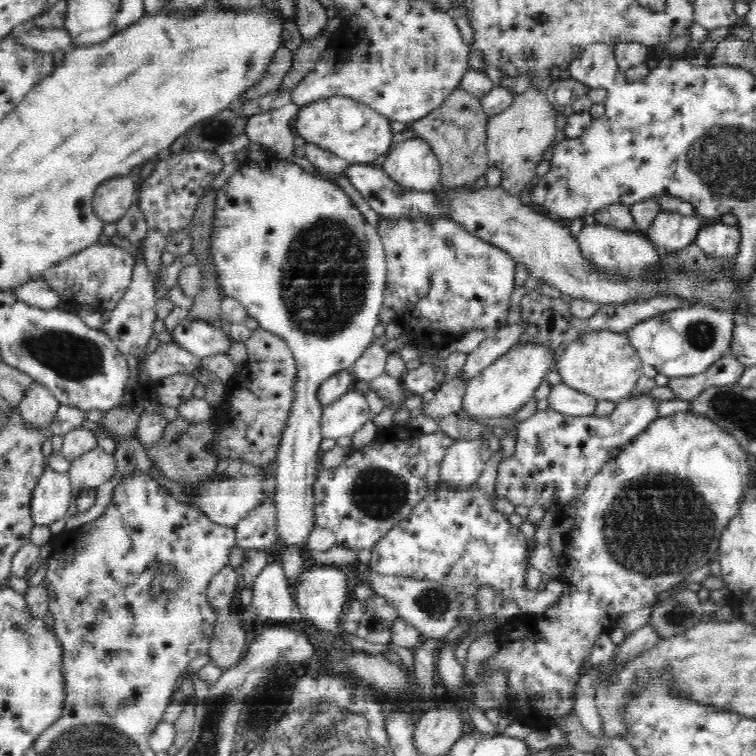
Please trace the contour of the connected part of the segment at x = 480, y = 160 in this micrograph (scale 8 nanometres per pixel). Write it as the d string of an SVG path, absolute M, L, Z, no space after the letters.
M462 89L452 90L440 107L428 112L420 120L406 123L406 130L414 132L413 137L428 144L441 167L439 188L443 191L457 191L470 186L486 175L489 157L486 151L487 116L482 111L481 100Z

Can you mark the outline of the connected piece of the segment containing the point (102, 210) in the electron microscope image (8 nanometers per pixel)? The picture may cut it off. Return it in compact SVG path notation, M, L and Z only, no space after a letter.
M131 176L118 177L100 185L95 192L92 209L104 224L117 222L137 200L137 185Z

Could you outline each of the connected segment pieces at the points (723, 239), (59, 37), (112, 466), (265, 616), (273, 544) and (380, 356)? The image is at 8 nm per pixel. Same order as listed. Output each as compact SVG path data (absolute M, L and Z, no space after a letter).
M711 221L701 229L695 243L698 251L710 259L735 257L739 252L741 234L738 226Z
M36 28L29 33L24 33L21 36L21 41L26 48L34 48L38 52L52 56L58 50L68 54L68 52L74 52L81 47L76 45L78 40L74 40L74 37L65 30L40 30Z
M101 448L84 453L78 460L71 462L69 477L71 480L72 497L80 498L82 491L94 491L110 482L116 474L117 460Z
M273 559L258 574L251 590L251 605L267 625L276 626L276 622L292 622L301 618L301 610L292 602L284 572Z
M273 498L262 510L250 512L247 518L236 525L236 543L240 549L255 549L270 552L277 548L276 510Z
M373 342L350 368L356 382L363 386L384 375L388 355L389 352L384 349L383 342L380 344Z

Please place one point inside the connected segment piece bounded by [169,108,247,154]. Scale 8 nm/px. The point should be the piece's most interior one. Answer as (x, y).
(207, 135)

